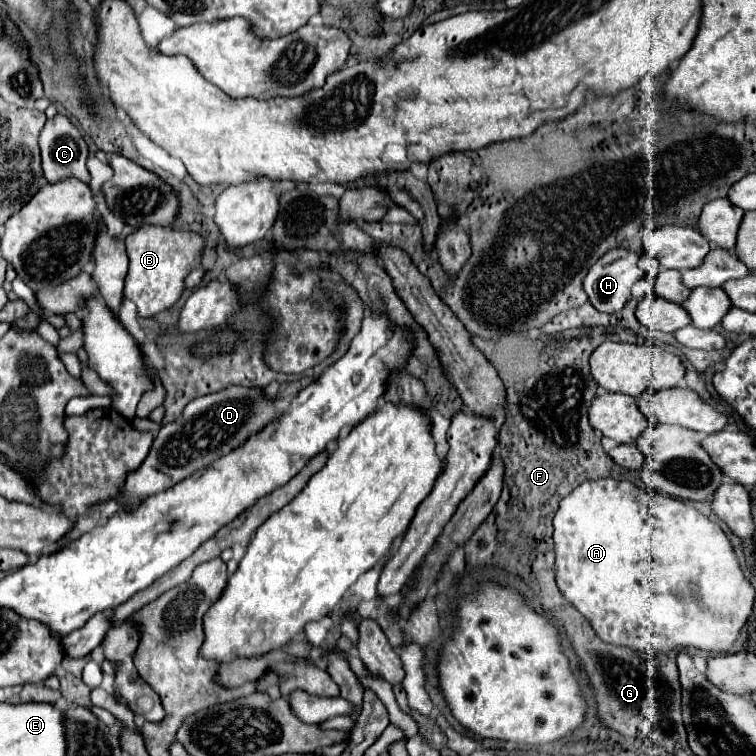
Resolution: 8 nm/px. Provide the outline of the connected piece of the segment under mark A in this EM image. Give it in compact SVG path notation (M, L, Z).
M601 479L601 481L583 481L577 489L573 489L567 497L561 499L559 509L553 519L553 539L555 539L555 581L561 591L561 595L593 625L593 631L605 641L621 647L629 647L639 653L669 653L673 649L701 649L707 653L727 653L733 643L737 641L743 625L747 623L751 611L753 611L753 601L755 601L755 589L749 583L749 579L743 575L739 561L733 553L733 545L727 539L725 531L707 519L703 513L699 513L695 507L687 505L683 499L669 497L663 493L649 493L645 489L639 489L631 481L615 481L615 479Z

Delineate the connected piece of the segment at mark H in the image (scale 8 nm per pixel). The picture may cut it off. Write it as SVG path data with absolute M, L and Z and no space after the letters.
M617 247L617 249L611 249L609 253L605 253L587 273L585 281L583 281L583 287L585 287L585 293L591 301L591 305L597 309L597 311L603 311L603 313L617 313L625 307L625 303L631 299L631 287L635 285L635 281L639 279L645 279L645 271L639 269L639 261L641 261L641 255L625 249L625 247Z

